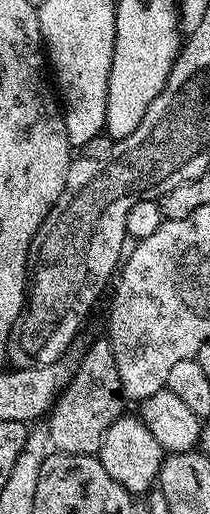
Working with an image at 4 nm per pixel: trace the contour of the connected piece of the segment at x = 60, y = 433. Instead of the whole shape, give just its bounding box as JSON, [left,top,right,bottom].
[47,337,127,455]

